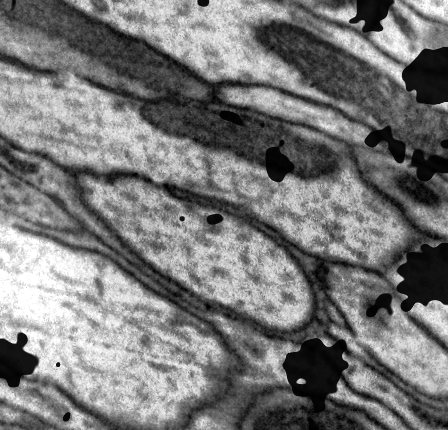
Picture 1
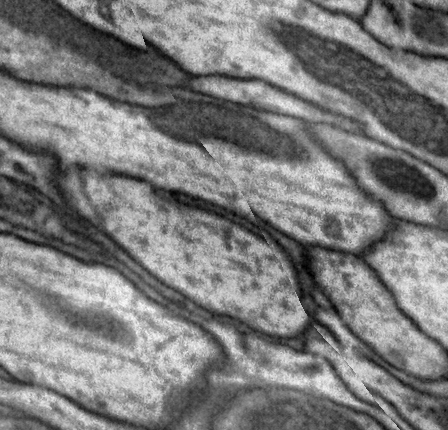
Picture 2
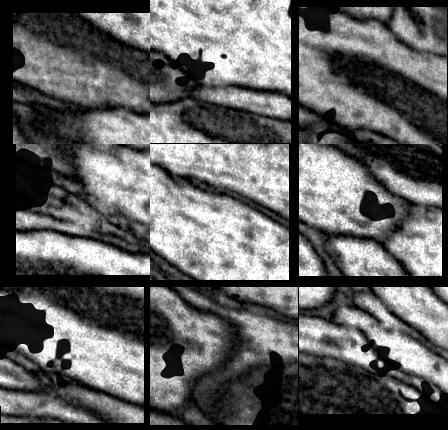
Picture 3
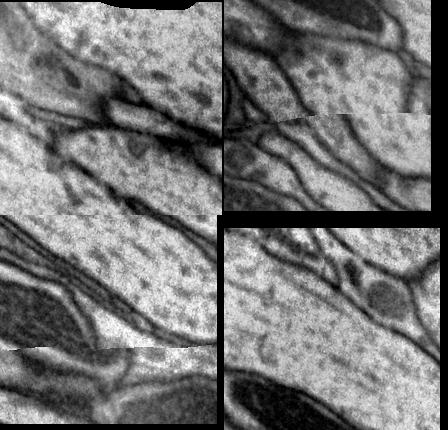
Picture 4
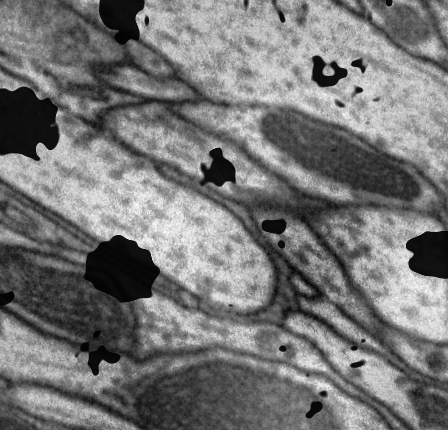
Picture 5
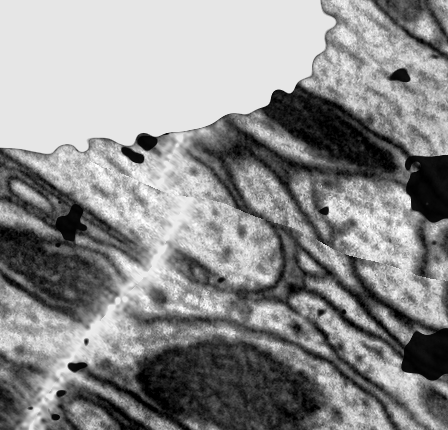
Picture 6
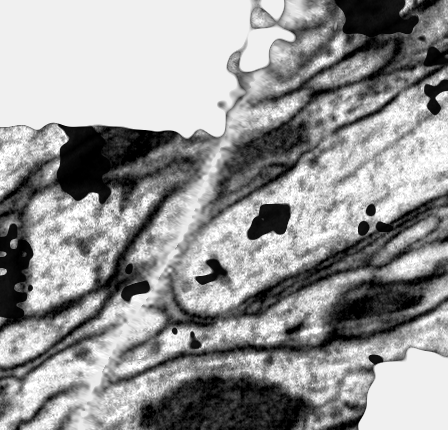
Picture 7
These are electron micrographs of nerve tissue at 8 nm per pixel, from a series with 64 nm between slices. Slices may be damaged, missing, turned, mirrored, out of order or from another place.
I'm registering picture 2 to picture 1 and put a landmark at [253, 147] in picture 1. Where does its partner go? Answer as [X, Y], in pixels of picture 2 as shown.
[247, 138]

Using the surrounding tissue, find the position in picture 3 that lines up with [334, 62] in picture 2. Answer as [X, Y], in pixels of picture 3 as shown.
[364, 73]

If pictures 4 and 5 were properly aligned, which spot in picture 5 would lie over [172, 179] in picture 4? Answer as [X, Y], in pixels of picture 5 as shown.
[202, 147]

